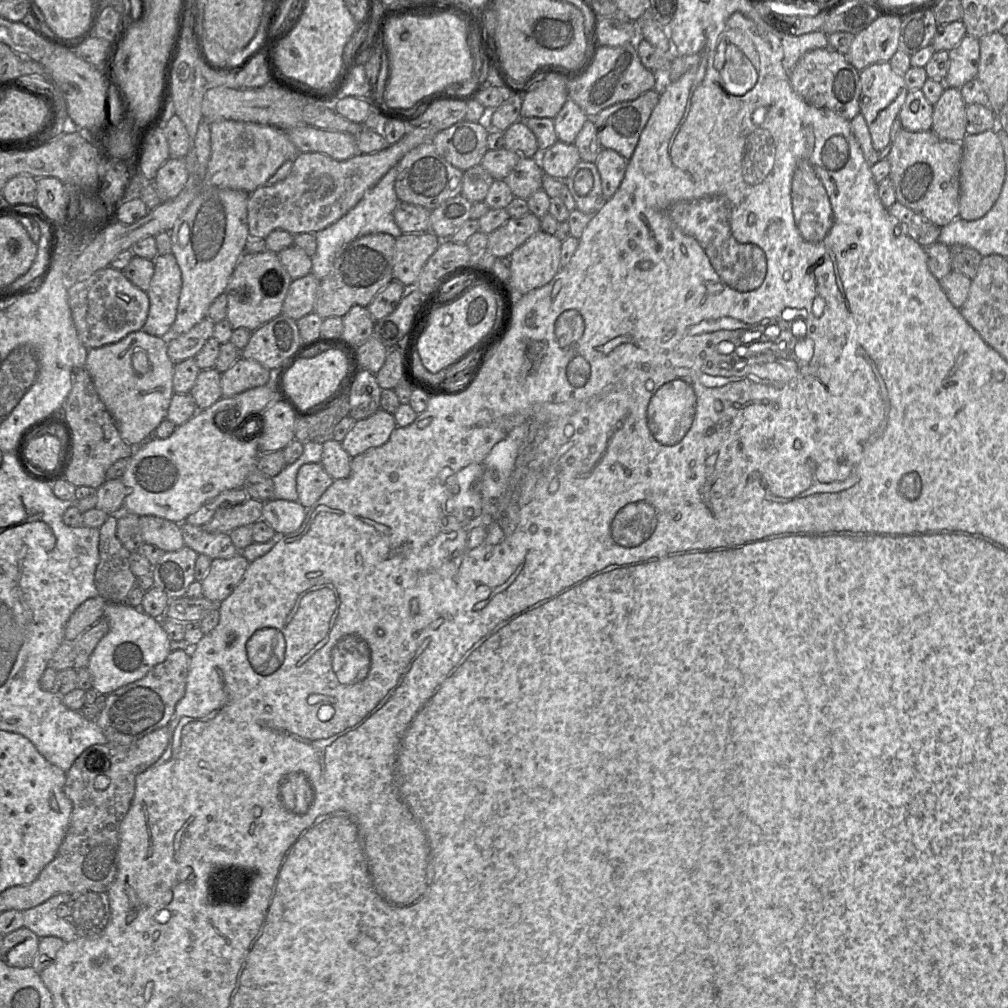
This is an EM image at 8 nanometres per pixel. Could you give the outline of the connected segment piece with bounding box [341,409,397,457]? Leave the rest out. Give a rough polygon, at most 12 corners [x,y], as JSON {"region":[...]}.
{"region":[[394,414],[356,420],[341,443],[355,457],[386,443]]}

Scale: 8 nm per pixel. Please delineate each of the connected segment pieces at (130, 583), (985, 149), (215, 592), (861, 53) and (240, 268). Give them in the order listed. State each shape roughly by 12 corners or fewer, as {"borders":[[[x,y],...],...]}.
{"borders":[[[118,514],[99,527],[95,585],[107,602],[126,602],[136,577],[117,537]],[[995,129],[961,145],[959,217],[988,213],[1005,179]],[[241,552],[213,559],[201,581],[203,597],[222,602],[249,563]],[[878,16],[855,34],[846,59],[858,71],[889,62],[901,21]],[[244,253],[224,292],[233,330],[282,313],[292,278],[278,253]]]}

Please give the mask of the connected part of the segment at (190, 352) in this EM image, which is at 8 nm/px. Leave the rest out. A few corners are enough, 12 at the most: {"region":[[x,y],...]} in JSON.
{"region":[[204,318],[190,331],[167,337],[168,355],[176,363],[194,356],[213,337]]}

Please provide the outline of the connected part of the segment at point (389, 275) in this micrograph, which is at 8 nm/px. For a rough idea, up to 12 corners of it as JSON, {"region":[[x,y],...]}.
{"region":[[361,236],[320,281],[322,319],[368,306],[393,277],[395,239]]}

